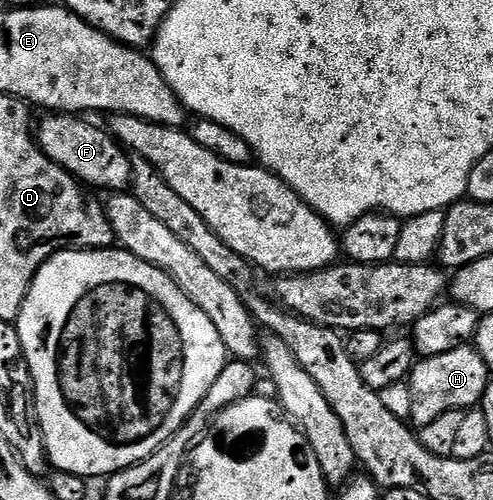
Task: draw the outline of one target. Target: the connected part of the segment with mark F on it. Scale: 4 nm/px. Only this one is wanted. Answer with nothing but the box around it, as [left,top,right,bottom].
[36,112,130,192]

